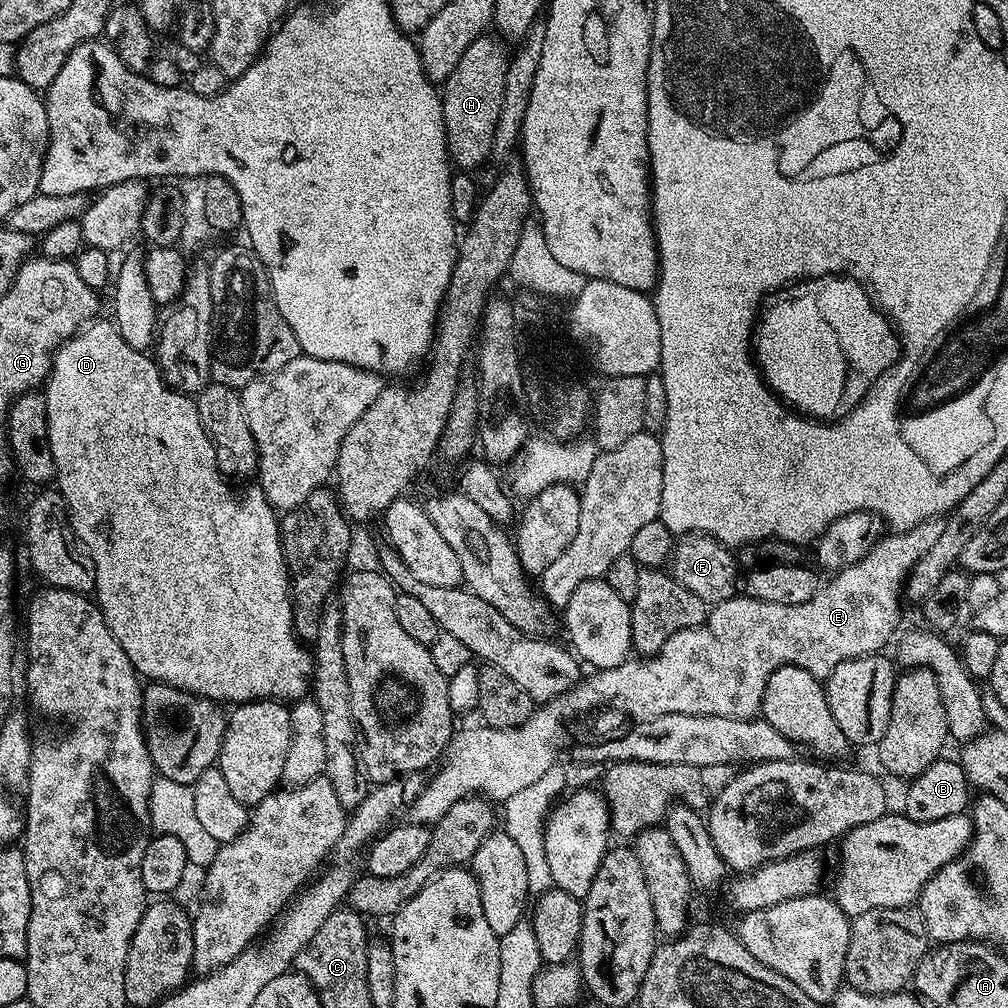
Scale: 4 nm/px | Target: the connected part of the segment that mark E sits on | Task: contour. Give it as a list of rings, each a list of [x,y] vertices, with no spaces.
[[[929,518],[910,530],[893,531],[892,536],[877,539],[862,559],[841,568],[829,579],[832,580],[829,584],[828,581],[821,583],[820,589],[814,594],[814,598],[810,598],[810,602],[798,602],[798,606],[758,602],[747,594],[731,596],[729,600],[715,605],[698,627],[680,630],[678,634],[674,634],[654,656],[629,658],[613,668],[593,671],[593,676],[585,675],[561,696],[537,707],[530,719],[516,728],[479,726],[480,728],[464,728],[461,732],[459,729],[448,741],[446,759],[435,769],[436,777],[429,779],[423,792],[412,801],[411,823],[429,826],[436,824],[442,814],[446,814],[446,810],[454,806],[454,802],[467,796],[479,794],[489,801],[503,802],[518,794],[518,790],[526,790],[526,786],[531,786],[542,774],[546,774],[546,770],[550,770],[552,764],[557,763],[557,749],[552,744],[548,745],[548,740],[558,741],[573,713],[583,708],[593,708],[598,702],[614,702],[617,706],[622,706],[626,714],[642,719],[657,717],[658,714],[694,714],[751,720],[761,715],[760,703],[764,697],[766,682],[770,674],[774,674],[774,670],[789,664],[798,666],[817,678],[826,678],[832,673],[834,666],[842,666],[842,662],[877,655],[883,649],[880,647],[892,635],[897,635],[900,596],[902,600],[908,575],[912,573],[922,554],[928,553],[936,545],[943,529],[943,519]]]

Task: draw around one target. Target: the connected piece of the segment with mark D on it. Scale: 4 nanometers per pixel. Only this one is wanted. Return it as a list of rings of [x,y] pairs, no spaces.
[[[99,320],[81,328],[56,351],[52,357],[52,372],[48,375],[42,395],[48,415],[50,454],[56,467],[54,484],[66,502],[68,522],[76,533],[77,541],[88,549],[94,562],[94,599],[106,618],[106,626],[114,638],[118,638],[122,650],[126,650],[126,658],[130,658],[137,673],[144,678],[149,676],[149,681],[169,684],[184,692],[205,696],[208,700],[233,700],[231,703],[236,706],[247,704],[250,700],[295,702],[305,699],[312,683],[312,653],[298,639],[292,621],[292,589],[280,545],[277,509],[272,507],[259,486],[252,486],[249,492],[240,492],[237,496],[232,493],[231,486],[220,477],[218,453],[198,418],[195,399],[169,388],[151,355],[128,346],[114,323]]]

